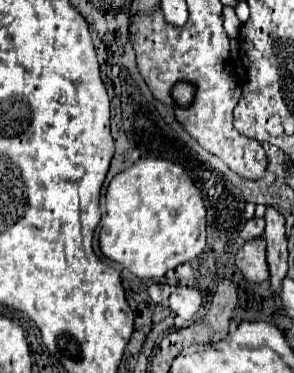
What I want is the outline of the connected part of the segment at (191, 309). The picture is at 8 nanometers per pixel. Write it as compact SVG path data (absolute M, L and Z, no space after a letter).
M177 288L169 296L169 306L183 320L191 320L191 316L201 306L201 292L197 288Z

